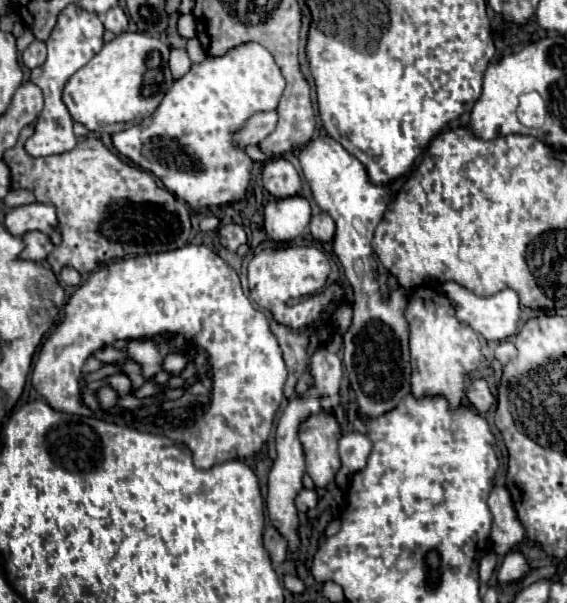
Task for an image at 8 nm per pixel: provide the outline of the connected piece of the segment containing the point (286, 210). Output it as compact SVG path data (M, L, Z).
M304 196L278 198L264 208L264 230L276 242L288 242L302 234L310 222L310 204Z

